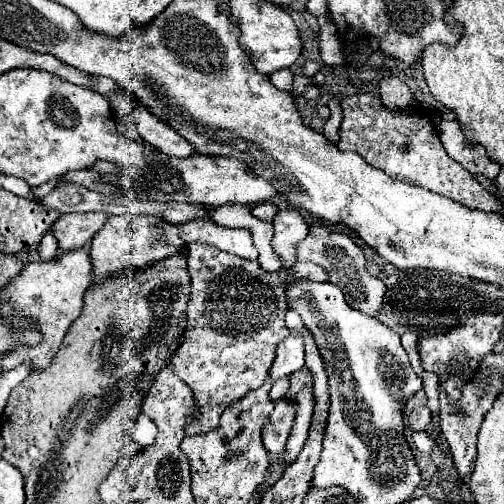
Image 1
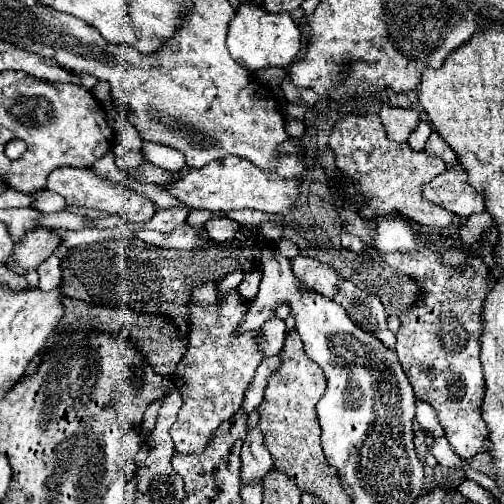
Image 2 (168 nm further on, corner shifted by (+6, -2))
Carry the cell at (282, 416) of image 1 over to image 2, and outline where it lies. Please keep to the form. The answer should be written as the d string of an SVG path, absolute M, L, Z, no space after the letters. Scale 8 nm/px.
M259 426L247 434L247 444L241 448L241 462L243 486L253 478L263 478L273 468L273 458L269 450L265 450L265 436L261 434Z

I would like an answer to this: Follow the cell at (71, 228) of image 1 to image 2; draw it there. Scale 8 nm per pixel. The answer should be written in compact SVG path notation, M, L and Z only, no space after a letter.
M37 226L33 232L29 232L21 242L17 242L15 244L15 254L13 254L13 260L17 262L15 264L15 272L25 272L25 270L33 270L33 268L37 268L45 258L49 258L57 248L61 246L61 236L59 236L59 232L57 230L49 230L49 228L45 228L45 226Z

